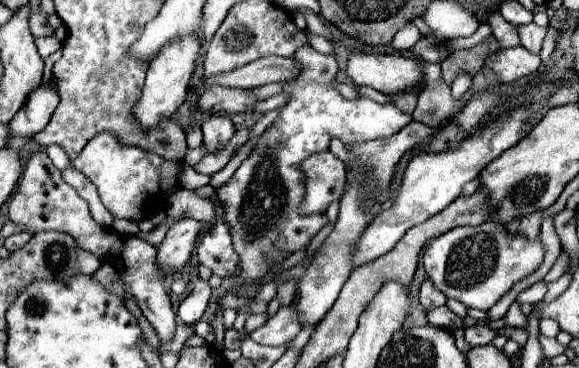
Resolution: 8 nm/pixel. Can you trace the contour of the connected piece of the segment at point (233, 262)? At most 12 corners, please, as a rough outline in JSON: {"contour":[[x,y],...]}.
{"contour":[[226,223],[202,235],[198,263],[222,279],[238,273]]}

